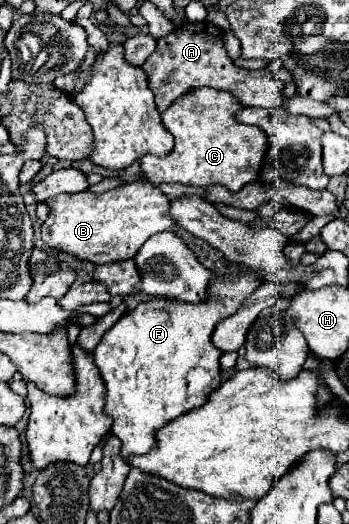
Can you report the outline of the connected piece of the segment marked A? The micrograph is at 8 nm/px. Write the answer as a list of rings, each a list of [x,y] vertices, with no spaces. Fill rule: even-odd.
[[[186,23],[176,27],[170,35],[158,39],[156,51],[146,59],[142,69],[148,75],[148,85],[156,95],[156,107],[162,113],[174,99],[194,87],[214,87],[232,93],[244,107],[280,107],[282,83],[272,77],[268,69],[242,69],[228,57],[222,31],[212,23]]]

